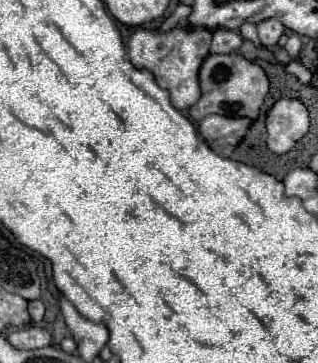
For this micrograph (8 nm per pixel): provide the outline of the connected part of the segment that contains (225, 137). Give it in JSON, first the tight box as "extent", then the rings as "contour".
{"extent":[199,115,251,147],"contour":[[[207,115],[199,123],[199,135],[211,147],[237,145],[245,137],[249,125],[251,125],[251,121],[247,121],[247,119],[231,119],[231,117],[223,117],[223,115]]]}

